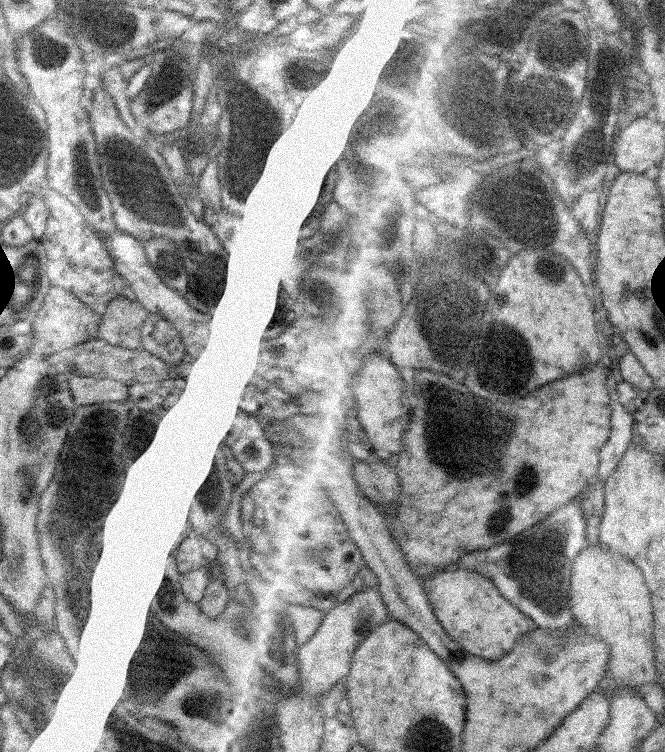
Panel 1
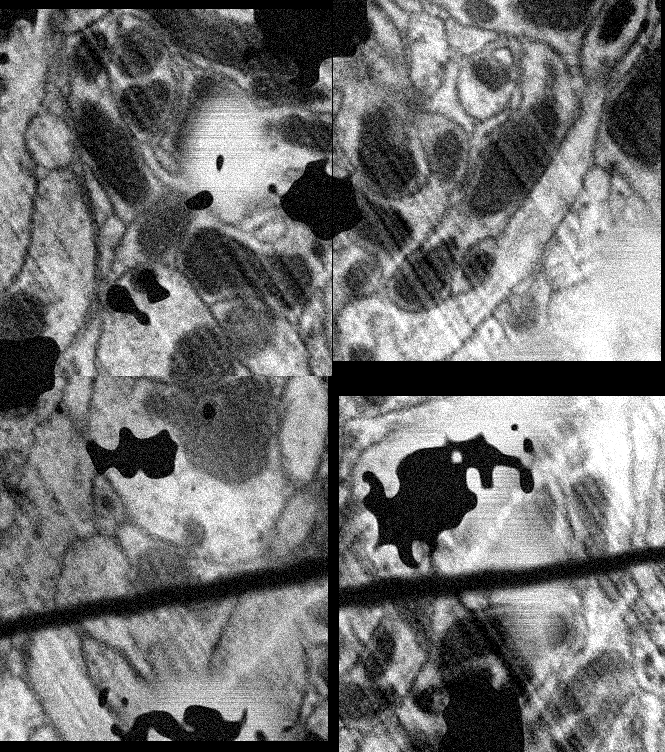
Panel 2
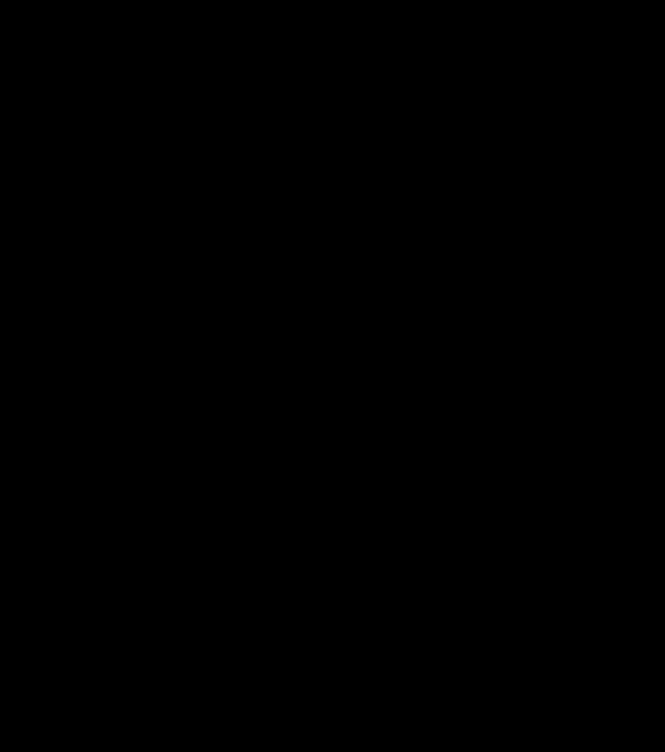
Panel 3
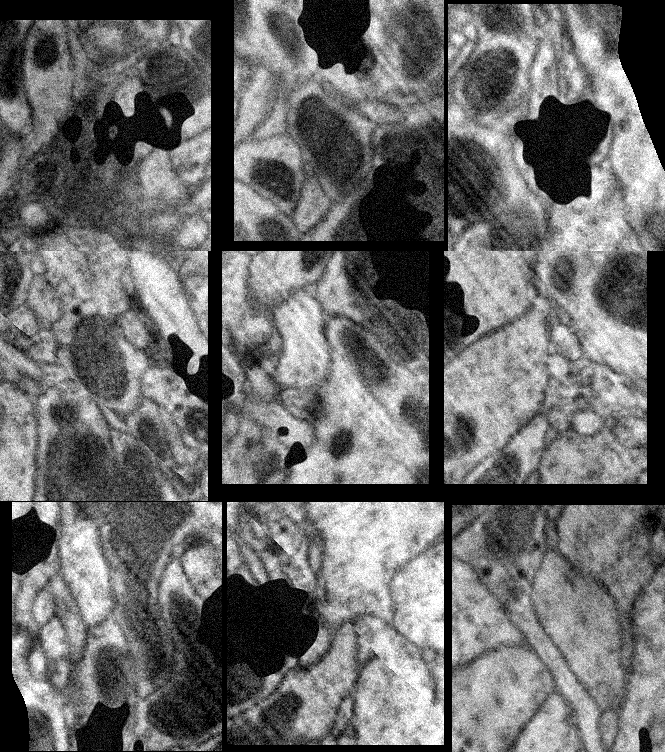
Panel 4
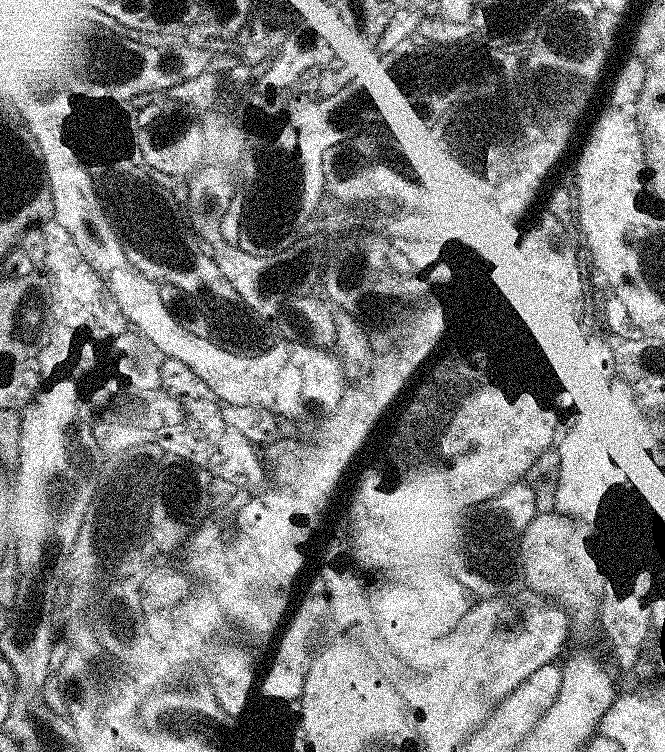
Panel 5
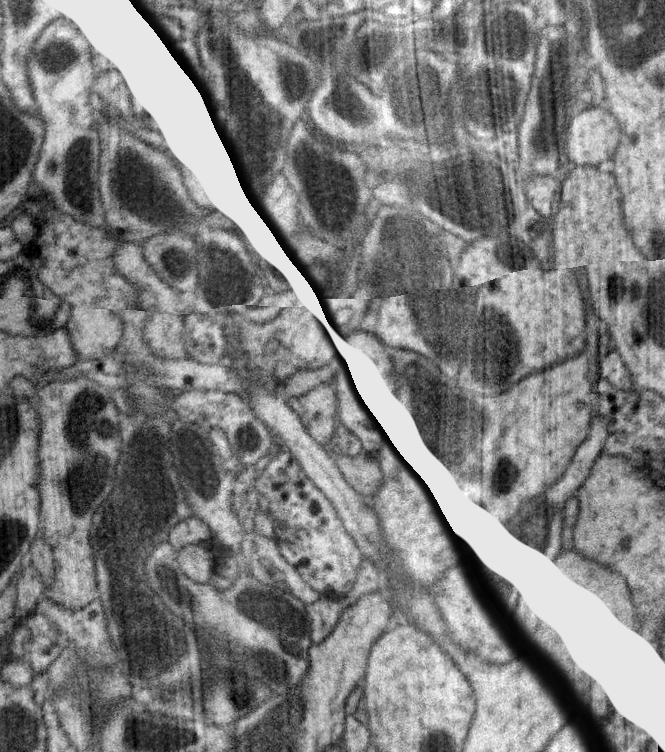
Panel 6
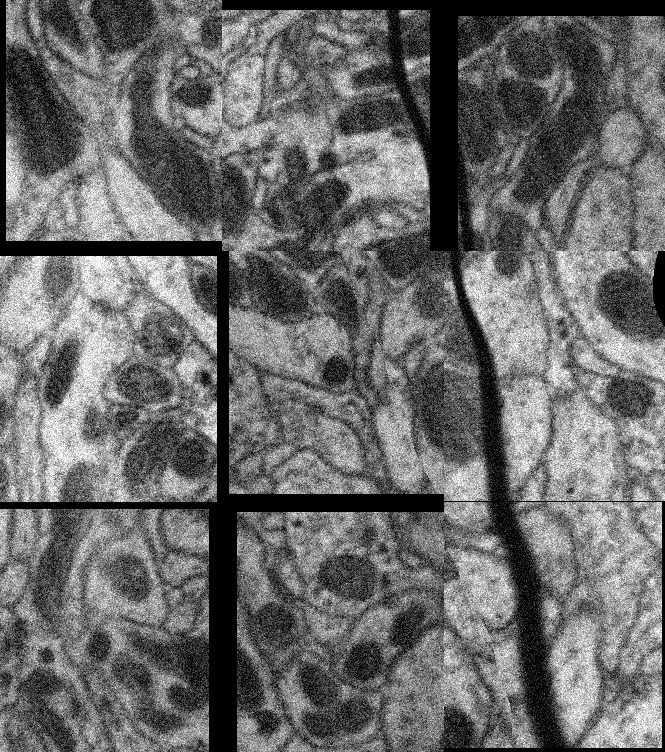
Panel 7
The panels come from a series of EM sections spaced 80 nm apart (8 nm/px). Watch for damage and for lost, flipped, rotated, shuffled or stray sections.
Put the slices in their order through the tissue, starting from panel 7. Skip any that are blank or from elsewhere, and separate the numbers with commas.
7, 2, 5, 1, 6, 4

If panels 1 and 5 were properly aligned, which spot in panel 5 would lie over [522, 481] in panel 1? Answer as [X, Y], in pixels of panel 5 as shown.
[463, 450]

